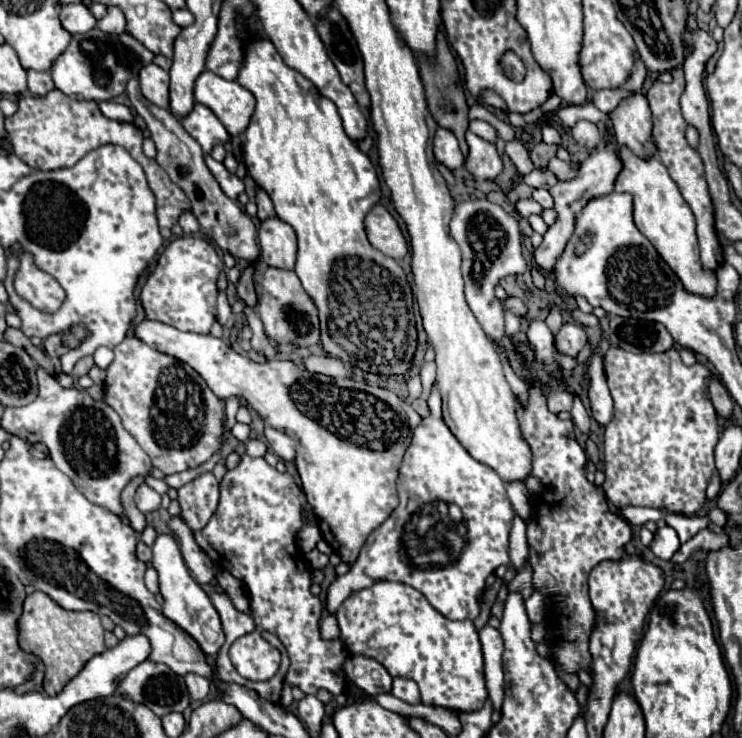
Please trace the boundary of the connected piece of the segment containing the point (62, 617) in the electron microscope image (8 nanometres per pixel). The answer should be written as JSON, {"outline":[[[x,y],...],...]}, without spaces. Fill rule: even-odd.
{"outline":[[[35,591],[25,599],[23,615],[19,619],[19,645],[21,649],[37,655],[45,665],[43,687],[47,695],[57,695],[61,689],[83,669],[83,665],[107,647],[103,643],[103,625],[97,613],[67,611],[59,607],[47,593]]]}

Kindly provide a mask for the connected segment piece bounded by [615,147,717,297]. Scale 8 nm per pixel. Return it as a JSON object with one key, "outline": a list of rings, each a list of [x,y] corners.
{"outline":[[[627,147],[619,149],[623,159],[623,171],[617,177],[615,191],[627,191],[633,195],[633,213],[637,229],[653,243],[661,259],[673,269],[673,273],[683,283],[683,289],[699,297],[715,297],[717,293],[717,275],[707,271],[699,259],[699,245],[695,235],[695,217],[685,199],[681,197],[675,181],[669,177],[665,165],[657,157],[647,161],[635,157]]]}

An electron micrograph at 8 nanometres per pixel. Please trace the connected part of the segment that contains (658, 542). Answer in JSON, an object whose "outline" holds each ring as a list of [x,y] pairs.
{"outline":[[[665,525],[665,527],[659,527],[655,531],[655,537],[653,537],[649,547],[651,547],[655,557],[659,557],[659,559],[671,559],[673,553],[679,549],[679,545],[681,543],[679,543],[679,537],[677,537],[675,529]]]}

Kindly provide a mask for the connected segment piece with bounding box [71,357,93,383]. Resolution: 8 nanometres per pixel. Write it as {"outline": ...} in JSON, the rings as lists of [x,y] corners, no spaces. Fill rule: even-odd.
{"outline":[[[83,357],[83,359],[75,365],[75,369],[73,369],[73,373],[71,373],[71,377],[75,379],[75,383],[79,381],[79,377],[87,375],[91,367],[93,367],[93,359],[91,359],[91,357]]]}

